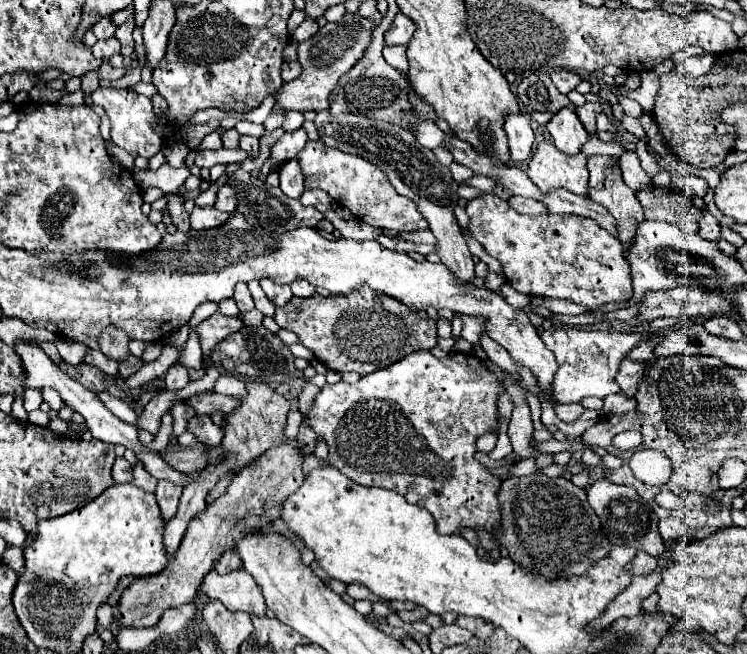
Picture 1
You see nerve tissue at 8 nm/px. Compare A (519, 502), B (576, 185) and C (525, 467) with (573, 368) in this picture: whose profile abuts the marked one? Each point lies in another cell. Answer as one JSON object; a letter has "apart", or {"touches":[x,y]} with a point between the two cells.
{"A":"apart","B":"apart","C":"apart"}

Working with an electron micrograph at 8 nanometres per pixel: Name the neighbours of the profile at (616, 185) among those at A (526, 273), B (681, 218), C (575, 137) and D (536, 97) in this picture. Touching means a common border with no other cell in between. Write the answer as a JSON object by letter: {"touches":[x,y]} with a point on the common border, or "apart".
{"A":{"touches":[619,241]},"B":{"touches":[640,204]},"C":"apart","D":"apart"}

